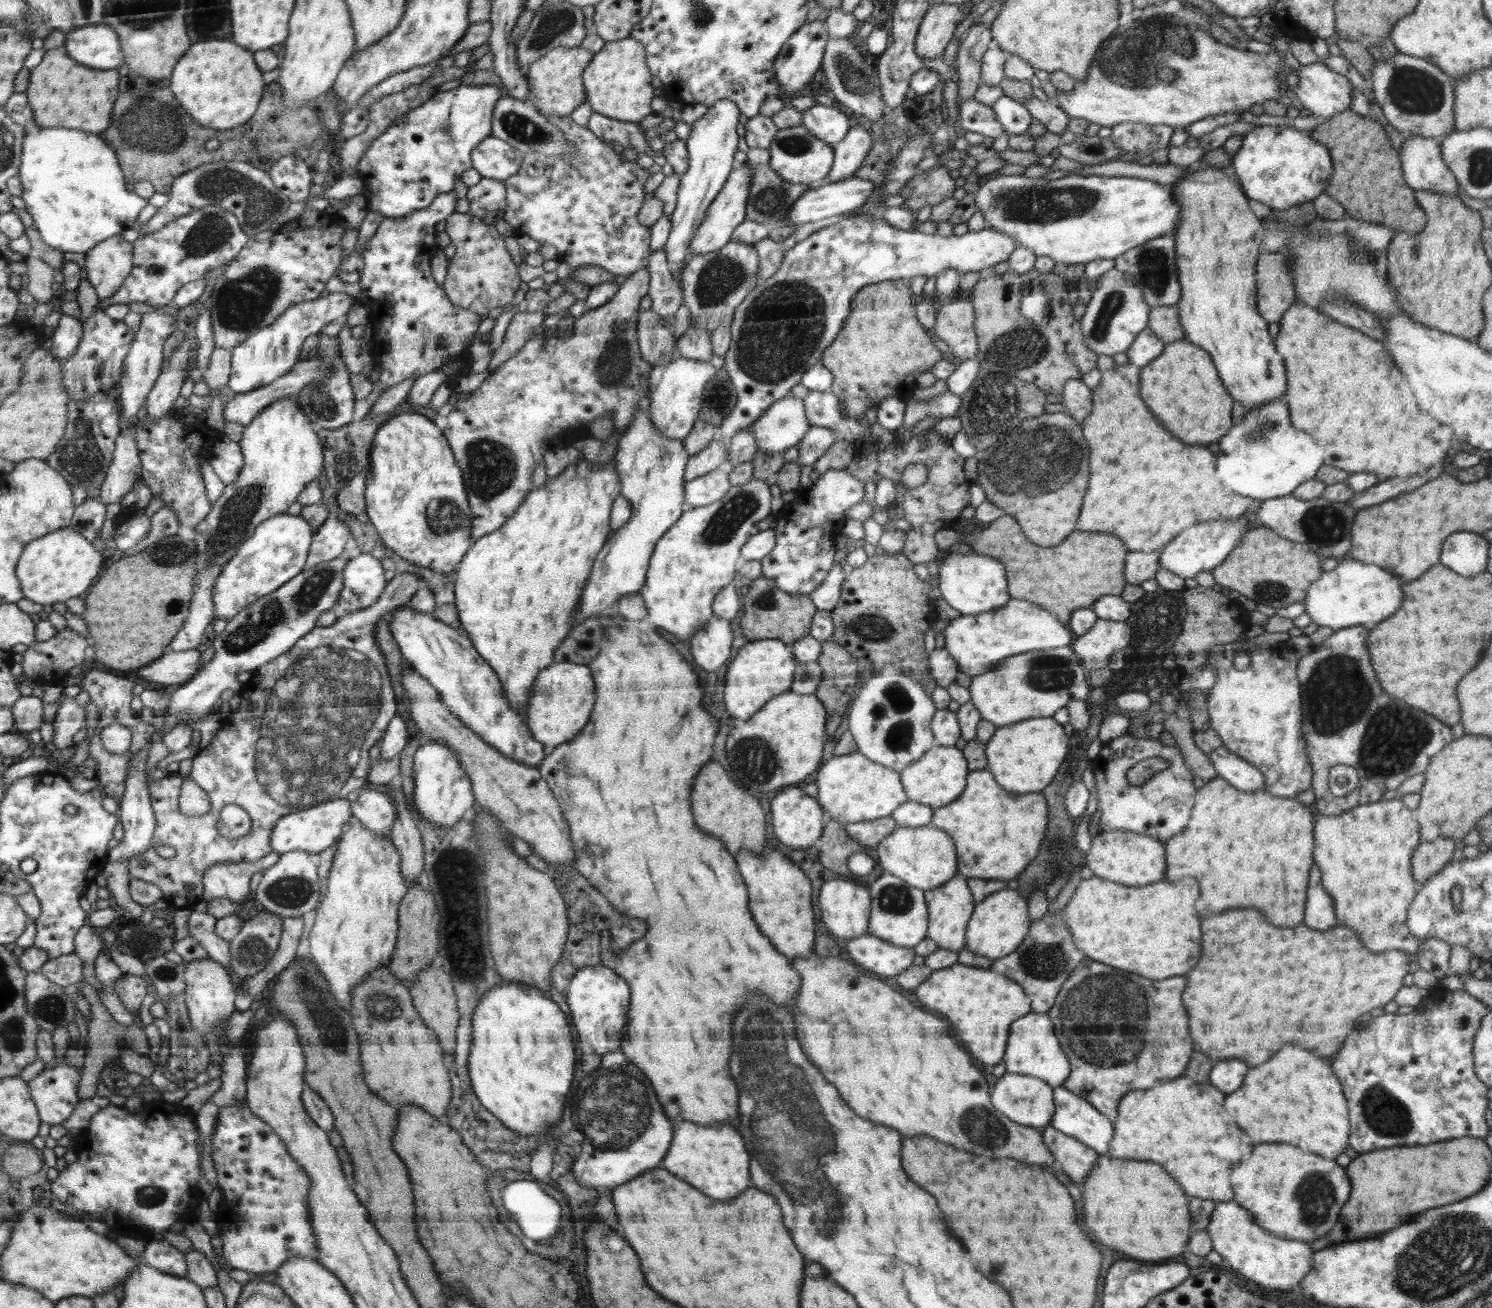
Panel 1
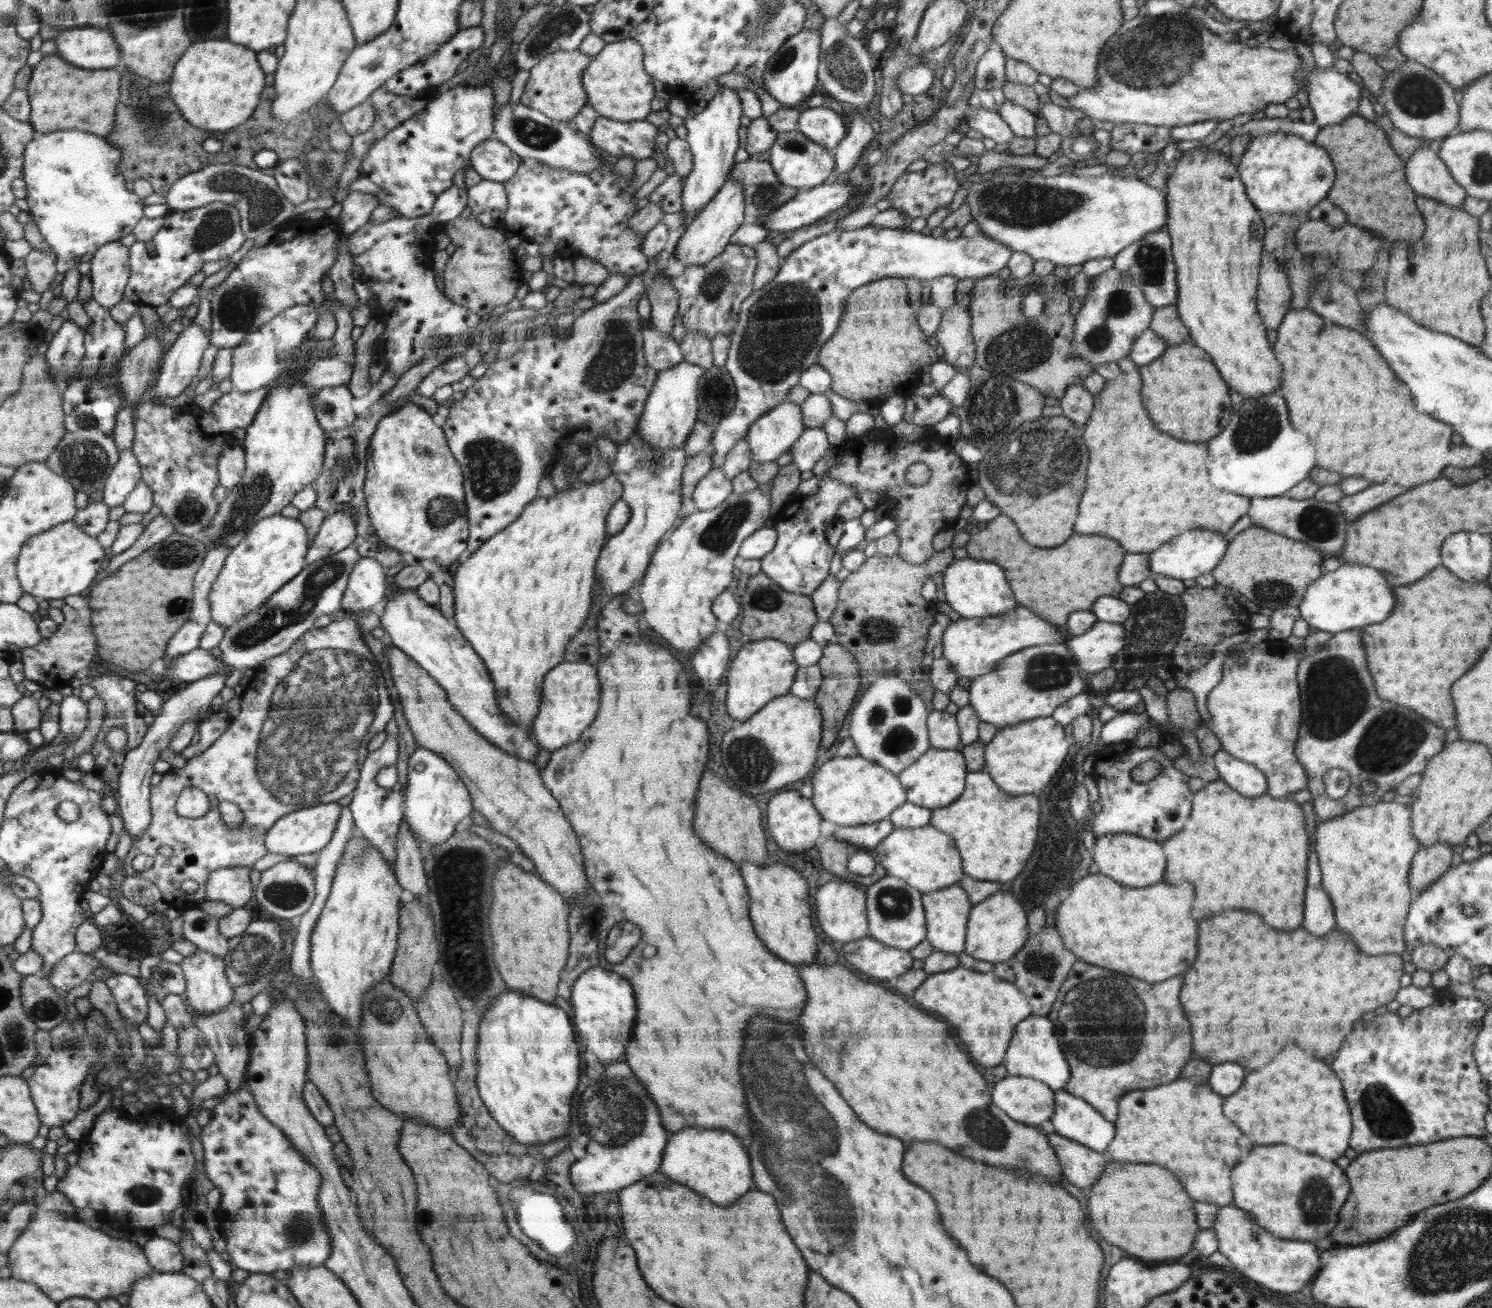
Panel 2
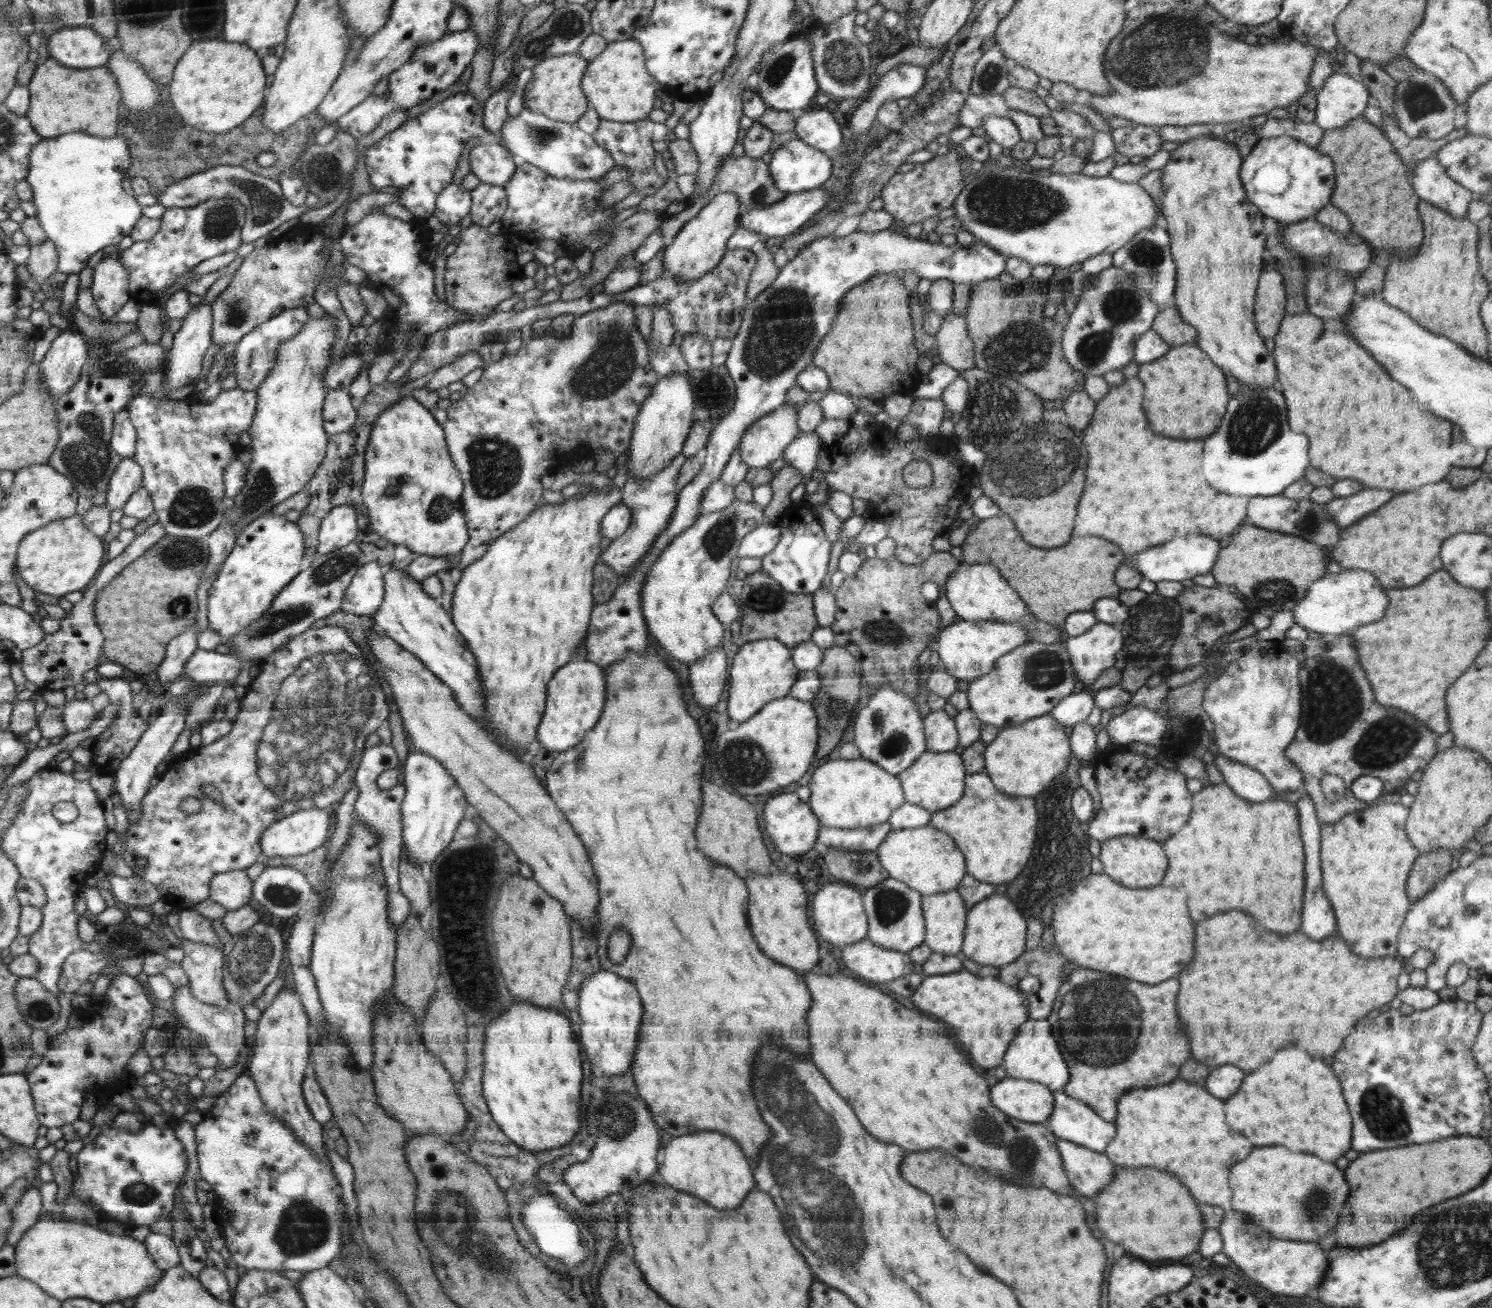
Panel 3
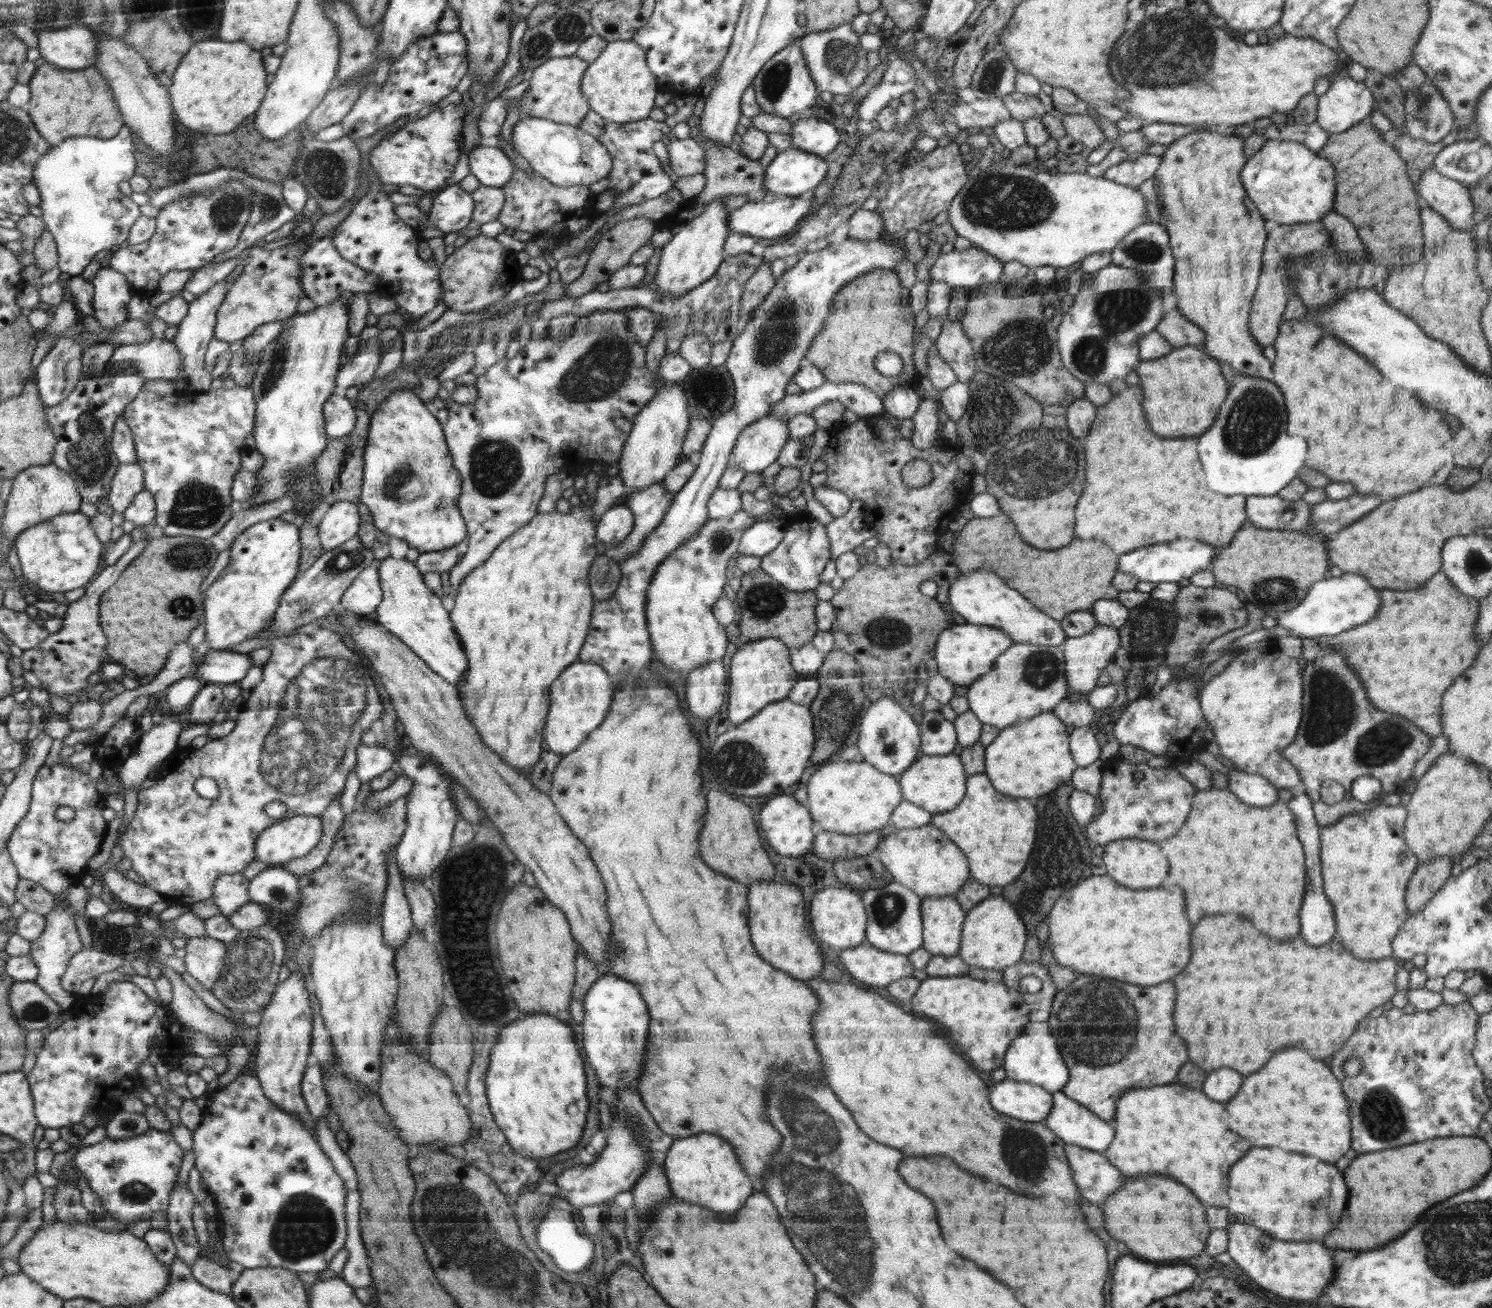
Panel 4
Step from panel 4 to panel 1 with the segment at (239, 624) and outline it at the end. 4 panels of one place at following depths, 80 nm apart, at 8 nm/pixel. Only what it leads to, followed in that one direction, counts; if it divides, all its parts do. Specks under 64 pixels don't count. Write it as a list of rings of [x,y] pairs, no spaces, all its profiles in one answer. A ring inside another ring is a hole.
[[[282,513],[262,521],[215,579],[214,594],[211,594],[215,619],[234,619],[249,605],[275,593],[302,573],[313,540],[312,528],[300,515]]]

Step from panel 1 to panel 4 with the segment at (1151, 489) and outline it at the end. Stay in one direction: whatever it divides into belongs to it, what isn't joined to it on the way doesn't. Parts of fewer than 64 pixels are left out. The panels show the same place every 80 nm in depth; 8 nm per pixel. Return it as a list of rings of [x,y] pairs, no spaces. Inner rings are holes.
[[[1131,386],[1113,395],[1108,403],[1097,407],[1086,440],[1086,488],[1076,506],[1076,536],[1098,538],[1108,544],[1116,554],[1128,550],[1162,544],[1178,538],[1202,540],[1214,547],[1227,547],[1247,520],[1246,497],[1233,495],[1228,502],[1220,502],[1220,494],[1208,486],[1206,474],[1198,462],[1198,438],[1160,438],[1148,430],[1142,410],[1142,388]]]

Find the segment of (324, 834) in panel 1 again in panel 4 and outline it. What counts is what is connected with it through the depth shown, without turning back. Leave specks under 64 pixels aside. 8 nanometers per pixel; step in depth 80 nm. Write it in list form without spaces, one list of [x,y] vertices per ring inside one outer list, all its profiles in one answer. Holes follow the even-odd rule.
[[[313,814],[282,818],[275,823],[272,830],[259,834],[260,842],[255,842],[255,860],[268,867],[280,867],[306,856],[318,844],[323,829],[321,816]]]

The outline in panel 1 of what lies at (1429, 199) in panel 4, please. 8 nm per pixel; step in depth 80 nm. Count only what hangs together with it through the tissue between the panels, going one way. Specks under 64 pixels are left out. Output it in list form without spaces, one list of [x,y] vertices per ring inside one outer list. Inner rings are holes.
[[[1406,136],[1400,150],[1404,180],[1415,190],[1457,196],[1459,184],[1444,163],[1442,143],[1438,137]]]

